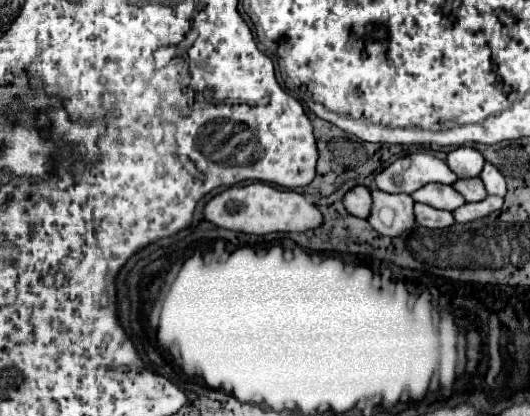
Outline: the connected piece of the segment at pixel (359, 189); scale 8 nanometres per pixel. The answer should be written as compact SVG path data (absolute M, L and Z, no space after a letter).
M355 186L351 188L345 196L345 210L349 210L349 214L359 216L359 218L367 218L369 216L369 208L371 208L371 196L369 190L365 186Z

